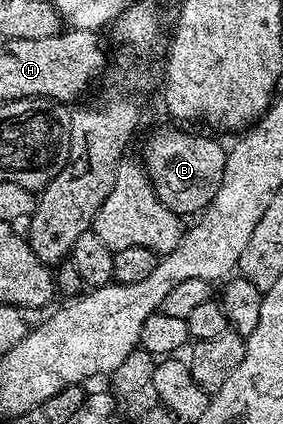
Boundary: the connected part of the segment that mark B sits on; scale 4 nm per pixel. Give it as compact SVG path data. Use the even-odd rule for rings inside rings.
M159 130L151 138L145 169L165 208L180 216L198 215L210 206L225 176L227 150L215 138L197 138L183 130Z

